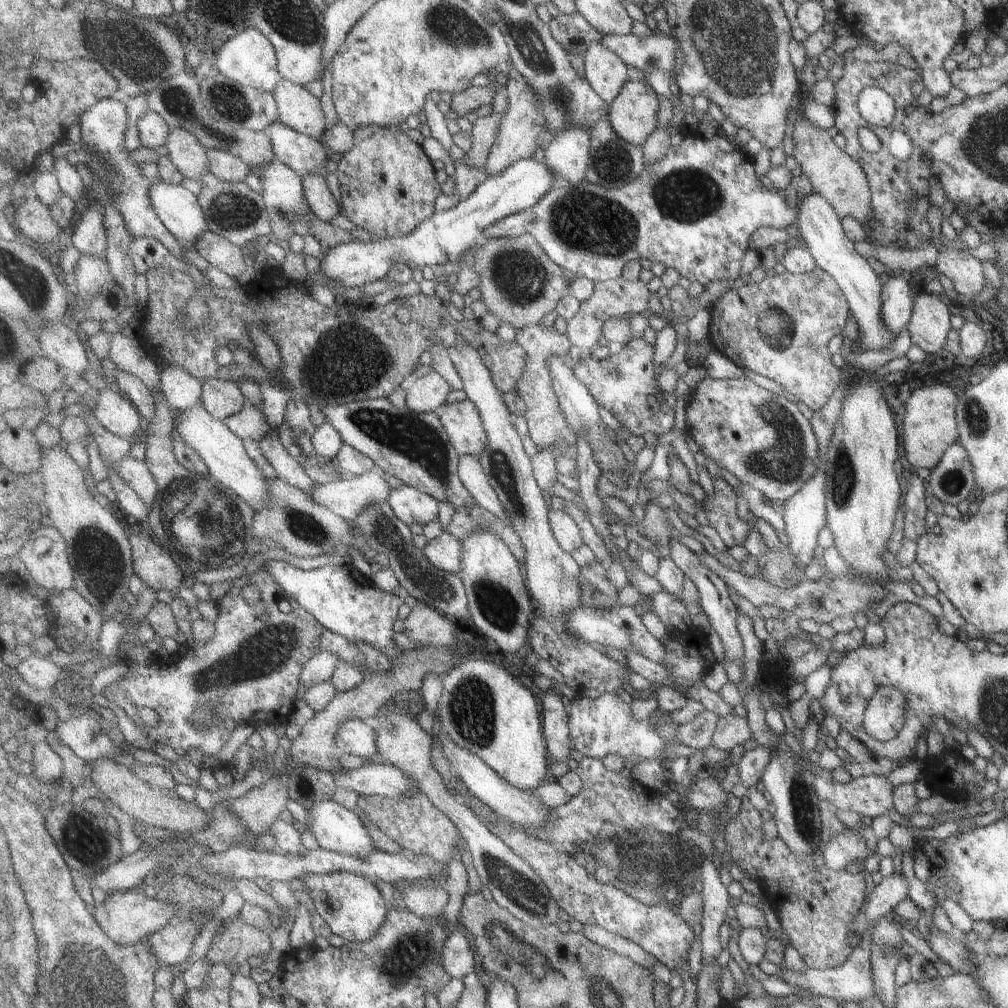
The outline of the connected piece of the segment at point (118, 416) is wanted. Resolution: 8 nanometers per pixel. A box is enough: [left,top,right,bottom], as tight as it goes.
[94,387,143,438]

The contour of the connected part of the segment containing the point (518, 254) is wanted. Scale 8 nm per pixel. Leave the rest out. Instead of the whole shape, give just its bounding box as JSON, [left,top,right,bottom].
[473,234,571,331]

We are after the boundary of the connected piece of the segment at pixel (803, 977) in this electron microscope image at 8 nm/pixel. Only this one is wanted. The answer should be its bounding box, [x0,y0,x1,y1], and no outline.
[781,935,875,1003]

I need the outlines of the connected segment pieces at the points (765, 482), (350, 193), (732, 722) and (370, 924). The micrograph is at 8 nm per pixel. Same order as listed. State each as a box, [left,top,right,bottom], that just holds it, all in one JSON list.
[[685,376,824,502],[335,126,442,238],[712,713,754,754],[305,871,389,942]]

